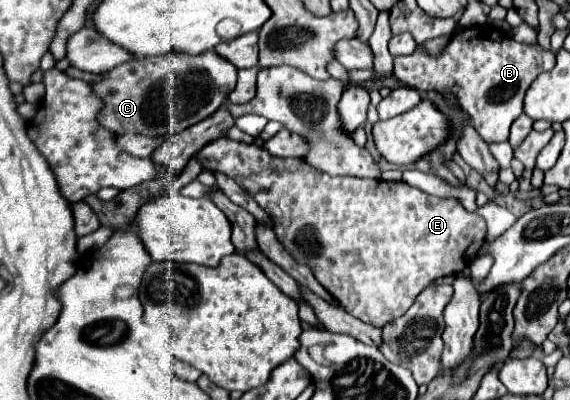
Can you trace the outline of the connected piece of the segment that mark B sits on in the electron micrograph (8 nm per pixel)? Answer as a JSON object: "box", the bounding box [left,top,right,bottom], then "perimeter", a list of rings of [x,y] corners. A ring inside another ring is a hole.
{"box":[394,26,554,144],"perimeter":[[[476,26],[458,30],[438,56],[429,56],[422,46],[414,54],[396,56],[394,76],[418,91],[445,91],[460,96],[460,106],[470,112],[472,126],[492,144],[508,140],[510,124],[522,114],[526,90],[538,74],[552,70],[554,62],[554,54],[538,44],[522,44],[492,26]]]}

